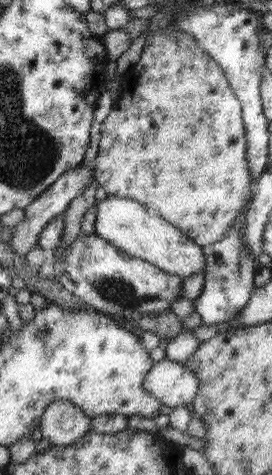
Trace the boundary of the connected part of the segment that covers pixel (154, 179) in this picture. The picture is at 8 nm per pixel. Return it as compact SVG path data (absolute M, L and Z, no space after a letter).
M169 22L166 28L156 31L145 40L139 61L128 70L128 73L124 75L124 81L120 83L120 96L121 98L113 101L111 112L101 124L99 150L93 161L96 181L98 181L99 186L104 188L107 195L126 197L126 199L141 202L149 211L161 215L166 221L177 226L177 229L186 233L197 245L206 247L224 240L226 233L233 228L236 217L253 200L256 189L256 183L252 185L252 172L250 172L248 153L246 153L248 137L246 137L241 101L238 100L237 94L230 86L230 80L226 77L225 70L222 69L221 65L218 65L217 61L214 61L210 54L198 46L193 35L175 29L174 24Z

